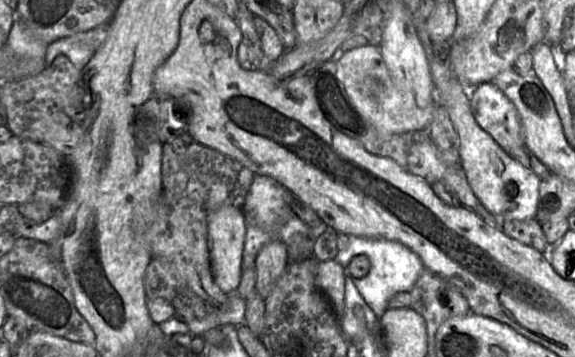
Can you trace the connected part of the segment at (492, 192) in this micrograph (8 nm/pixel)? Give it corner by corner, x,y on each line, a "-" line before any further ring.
447,61
431,63
430,69
436,94
440,93
441,103
447,107
457,130
461,168
474,195
497,218
535,219
541,179
504,151
478,125
471,111
469,92
451,78

